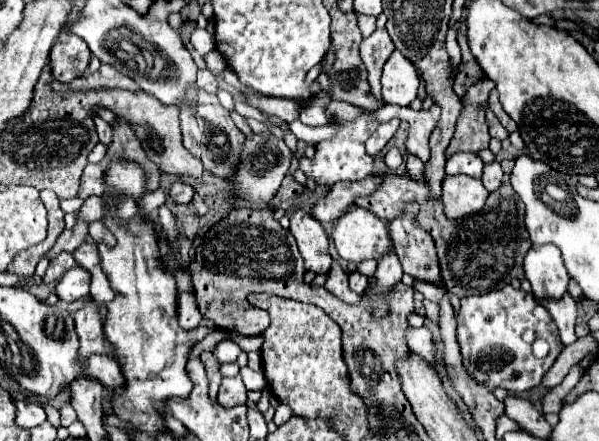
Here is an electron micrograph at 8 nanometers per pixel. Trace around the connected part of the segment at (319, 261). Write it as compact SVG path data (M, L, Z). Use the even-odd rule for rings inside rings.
M296 209L290 215L290 233L296 239L296 245L306 261L306 267L314 273L328 273L332 255L328 251L330 239L322 225L302 209Z

